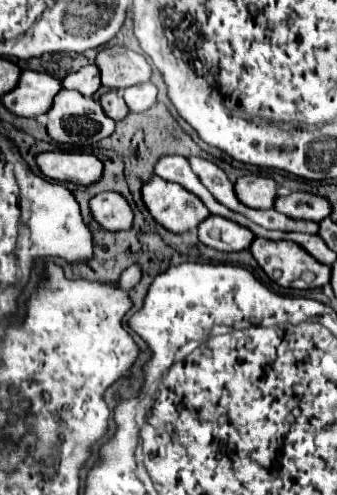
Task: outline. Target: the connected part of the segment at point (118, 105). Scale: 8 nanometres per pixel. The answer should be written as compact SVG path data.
M105 92L101 98L99 98L99 104L101 104L101 108L103 108L103 112L105 112L105 116L109 116L111 120L115 120L115 122L119 122L119 120L123 120L125 116L127 116L127 106L125 106L125 100L117 94L117 92Z

